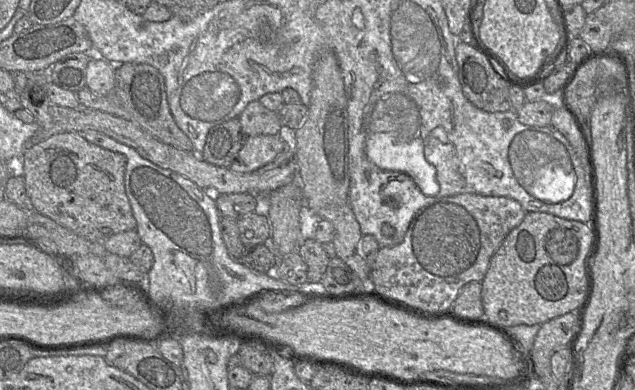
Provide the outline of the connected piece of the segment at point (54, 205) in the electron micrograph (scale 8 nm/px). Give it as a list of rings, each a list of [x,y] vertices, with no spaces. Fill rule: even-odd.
[[[64,132],[33,145],[21,157],[21,173],[33,209],[60,226],[94,243],[103,243],[108,237],[135,230],[137,223],[124,187],[126,157],[85,140],[77,132]]]

